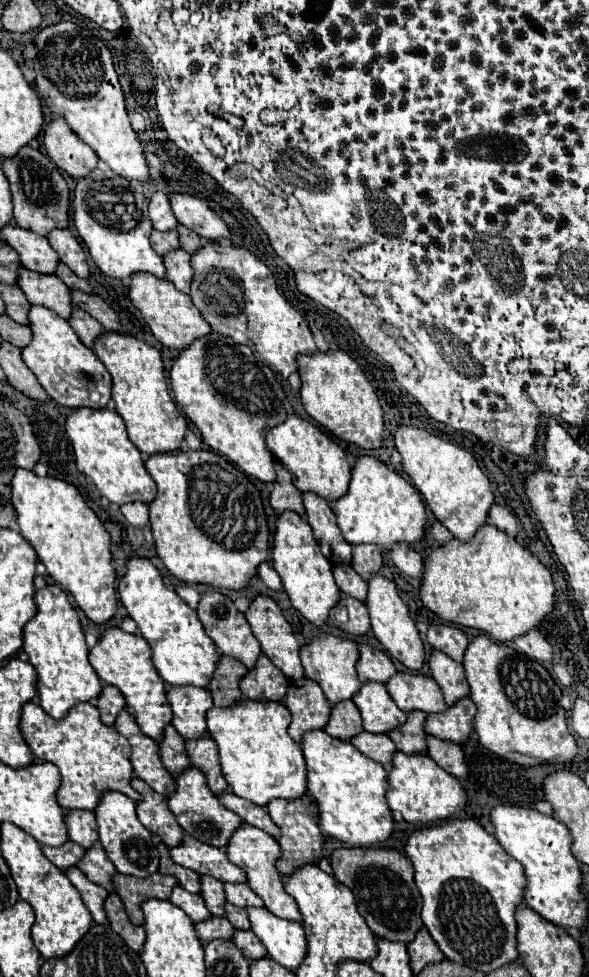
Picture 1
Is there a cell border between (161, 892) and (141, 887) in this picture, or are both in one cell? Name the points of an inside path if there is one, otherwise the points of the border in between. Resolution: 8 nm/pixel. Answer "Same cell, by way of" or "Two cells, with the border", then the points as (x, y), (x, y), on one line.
Same cell, by way of (151, 892)

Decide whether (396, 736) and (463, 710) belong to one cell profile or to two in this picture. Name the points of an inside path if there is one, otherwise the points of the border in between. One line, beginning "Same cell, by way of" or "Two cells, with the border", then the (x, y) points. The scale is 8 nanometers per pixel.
Two cells, with the border (428, 715), (424, 725), (425, 732), (428, 734), (428, 736)

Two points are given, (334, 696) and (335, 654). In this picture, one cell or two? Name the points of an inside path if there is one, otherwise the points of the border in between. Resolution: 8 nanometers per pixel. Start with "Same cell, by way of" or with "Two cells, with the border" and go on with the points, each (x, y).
Same cell, by way of (333, 675)

